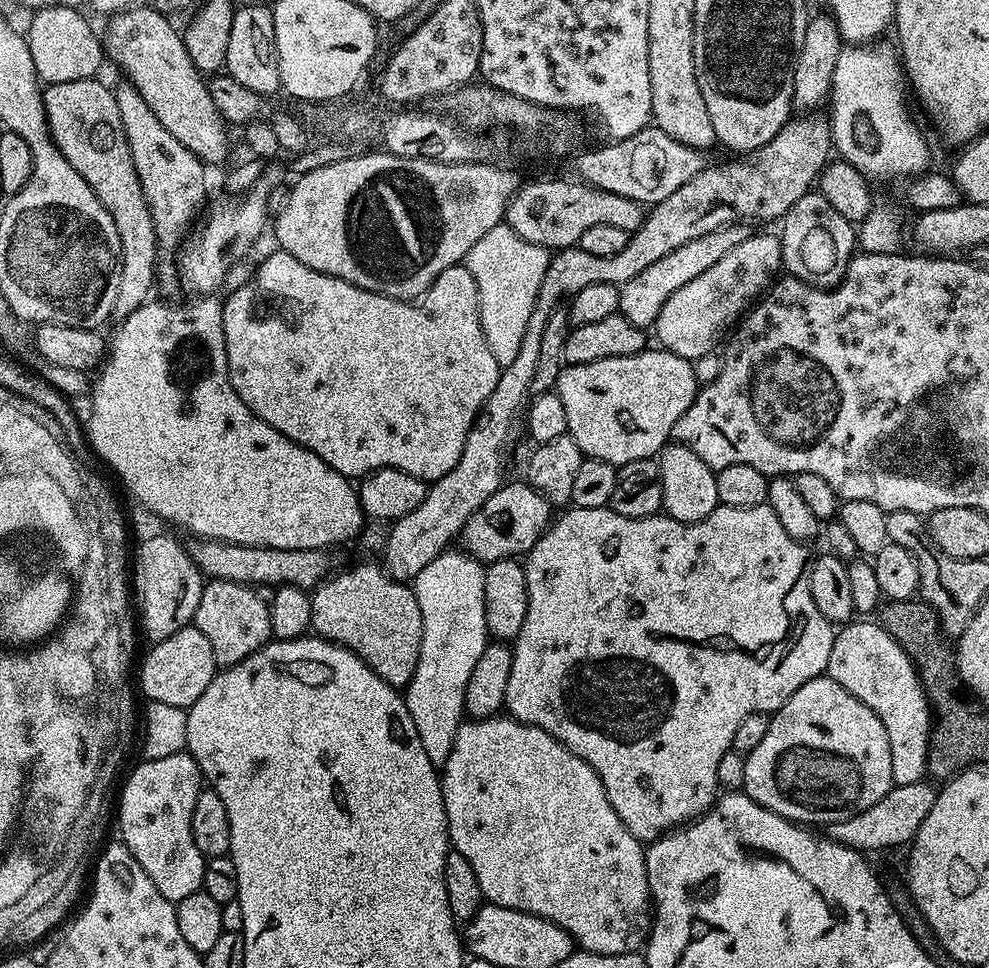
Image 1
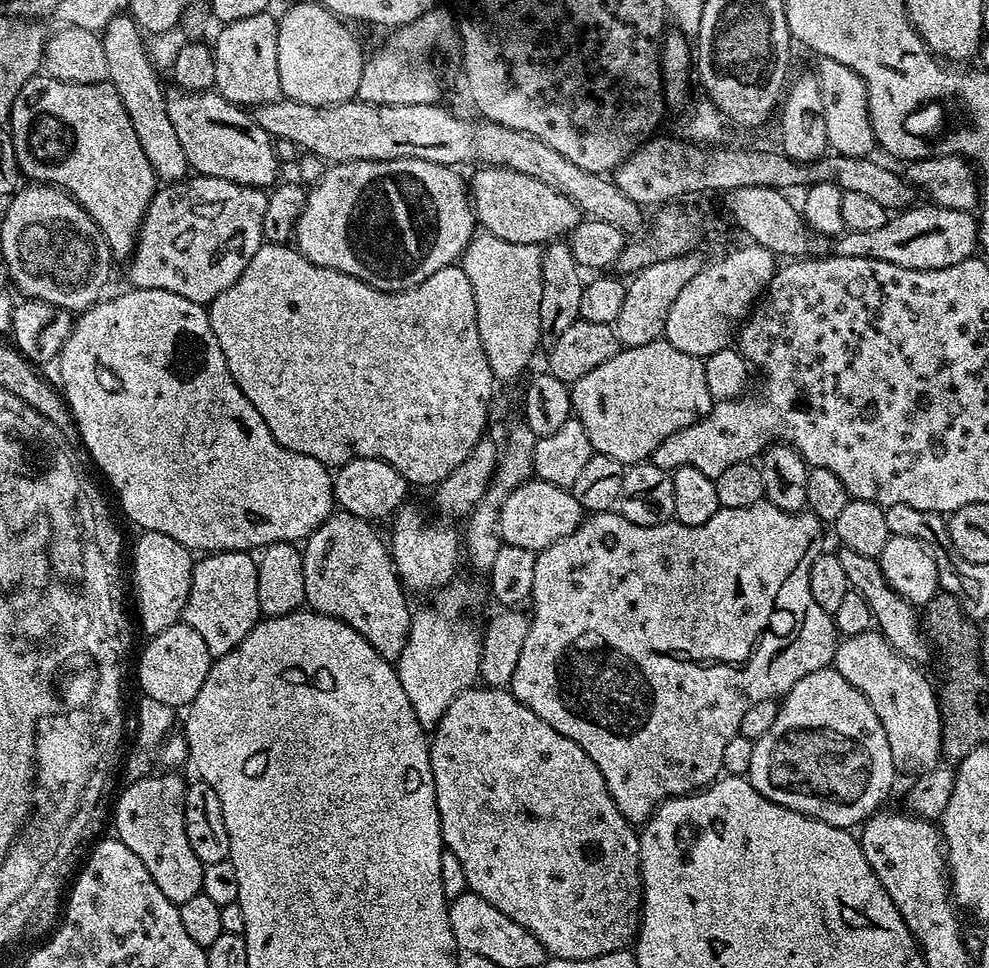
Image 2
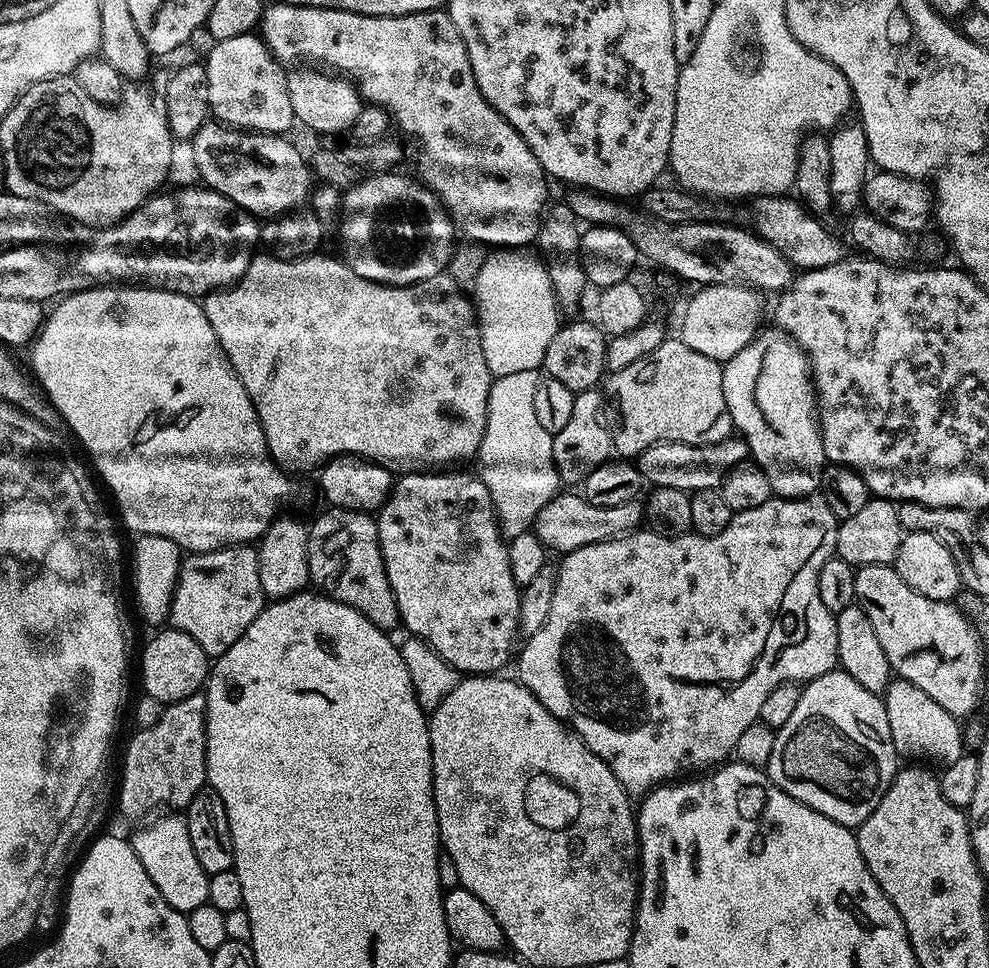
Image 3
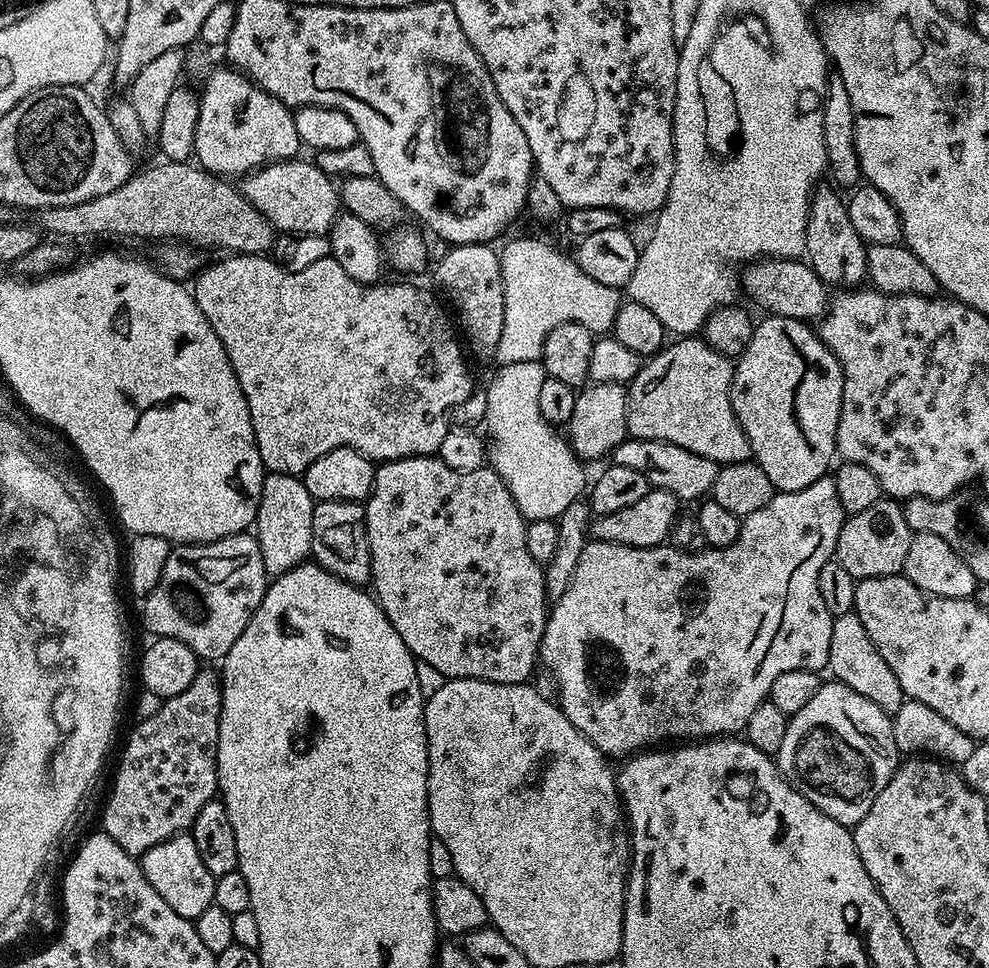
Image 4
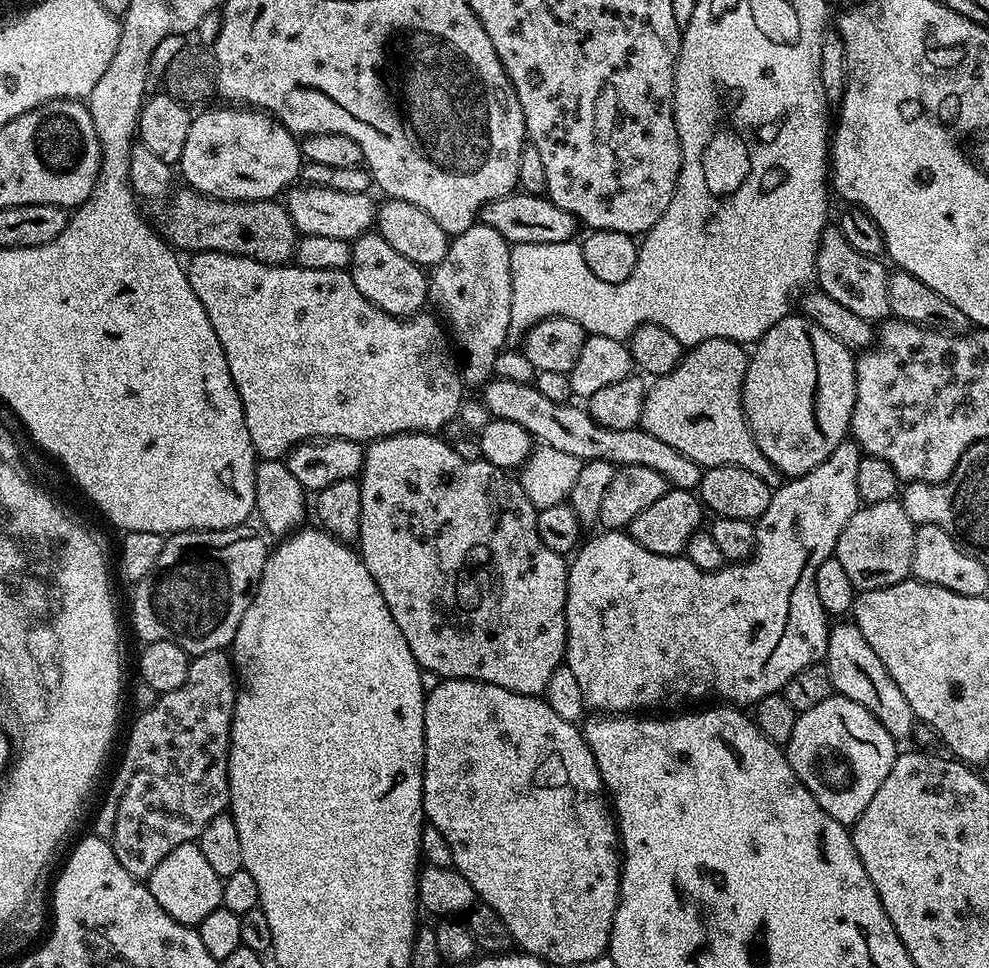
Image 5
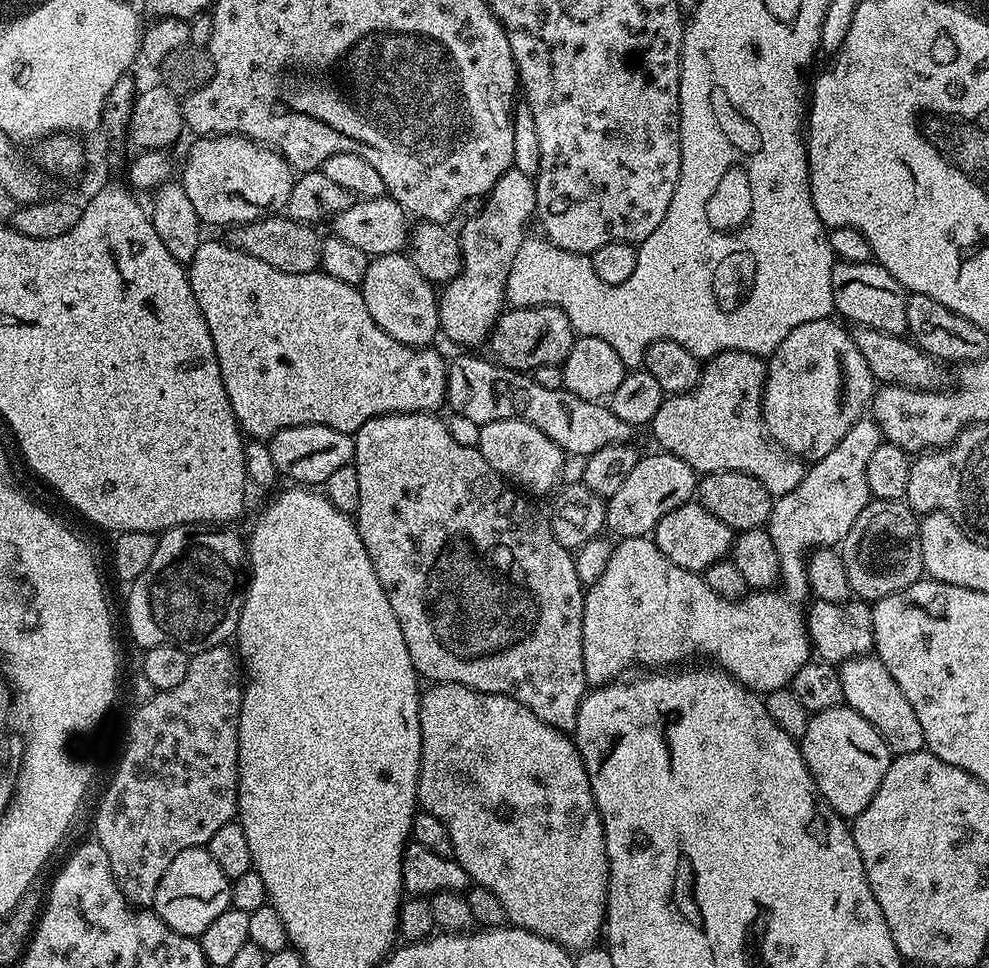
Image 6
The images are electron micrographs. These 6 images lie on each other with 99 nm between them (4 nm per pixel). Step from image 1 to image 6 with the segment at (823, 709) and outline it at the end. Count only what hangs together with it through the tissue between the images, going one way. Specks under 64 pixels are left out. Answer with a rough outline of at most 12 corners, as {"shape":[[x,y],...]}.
{"shape":[[862,714],[809,715],[798,743],[821,800],[855,818],[890,753]]}

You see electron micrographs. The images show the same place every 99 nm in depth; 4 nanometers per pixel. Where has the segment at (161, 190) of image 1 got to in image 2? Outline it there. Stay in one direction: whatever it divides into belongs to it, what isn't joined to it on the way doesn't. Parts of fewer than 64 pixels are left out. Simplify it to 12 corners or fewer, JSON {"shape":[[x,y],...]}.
{"shape":[[131,15],[106,25],[108,80],[164,182],[185,179],[166,88]]}

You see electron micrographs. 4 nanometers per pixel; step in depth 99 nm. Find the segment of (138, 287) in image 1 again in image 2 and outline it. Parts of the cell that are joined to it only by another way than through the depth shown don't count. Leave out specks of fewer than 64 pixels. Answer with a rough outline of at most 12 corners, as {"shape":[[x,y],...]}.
{"shape":[[37,74],[12,104],[29,181],[131,257],[158,177],[110,82]]}

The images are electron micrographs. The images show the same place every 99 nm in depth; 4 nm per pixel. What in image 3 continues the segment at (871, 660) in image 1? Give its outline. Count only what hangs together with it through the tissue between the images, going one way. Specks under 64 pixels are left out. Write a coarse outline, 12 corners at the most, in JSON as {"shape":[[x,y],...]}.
{"shape":[[895,679],[882,699],[897,757],[947,766],[964,755],[959,719]]}

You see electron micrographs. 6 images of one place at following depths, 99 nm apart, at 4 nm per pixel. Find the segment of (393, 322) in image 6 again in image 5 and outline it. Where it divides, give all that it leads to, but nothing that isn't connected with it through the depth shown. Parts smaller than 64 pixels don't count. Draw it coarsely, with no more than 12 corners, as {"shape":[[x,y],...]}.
{"shape":[[377,232],[351,243],[348,271],[375,308],[417,315],[428,276]]}

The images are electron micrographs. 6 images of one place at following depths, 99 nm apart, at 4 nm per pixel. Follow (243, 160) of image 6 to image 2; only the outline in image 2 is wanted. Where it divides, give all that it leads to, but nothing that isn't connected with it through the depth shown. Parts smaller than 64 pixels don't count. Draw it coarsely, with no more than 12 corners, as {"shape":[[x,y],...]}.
{"shape":[[271,11],[223,25],[216,86],[255,110],[281,99]]}

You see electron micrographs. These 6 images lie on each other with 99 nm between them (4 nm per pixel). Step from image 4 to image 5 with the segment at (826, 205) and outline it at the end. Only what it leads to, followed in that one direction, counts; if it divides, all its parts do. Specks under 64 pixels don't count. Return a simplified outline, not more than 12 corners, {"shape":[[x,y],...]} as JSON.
{"shape":[[829,226],[820,235],[819,291],[880,322],[890,272]]}

